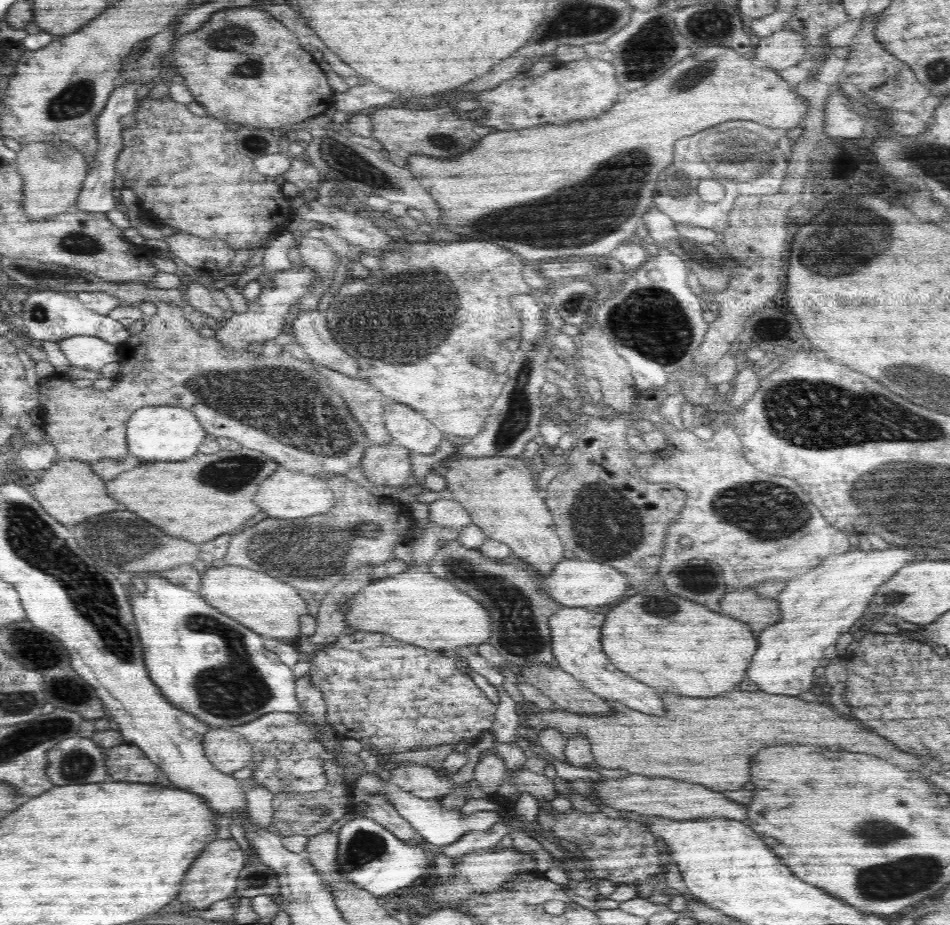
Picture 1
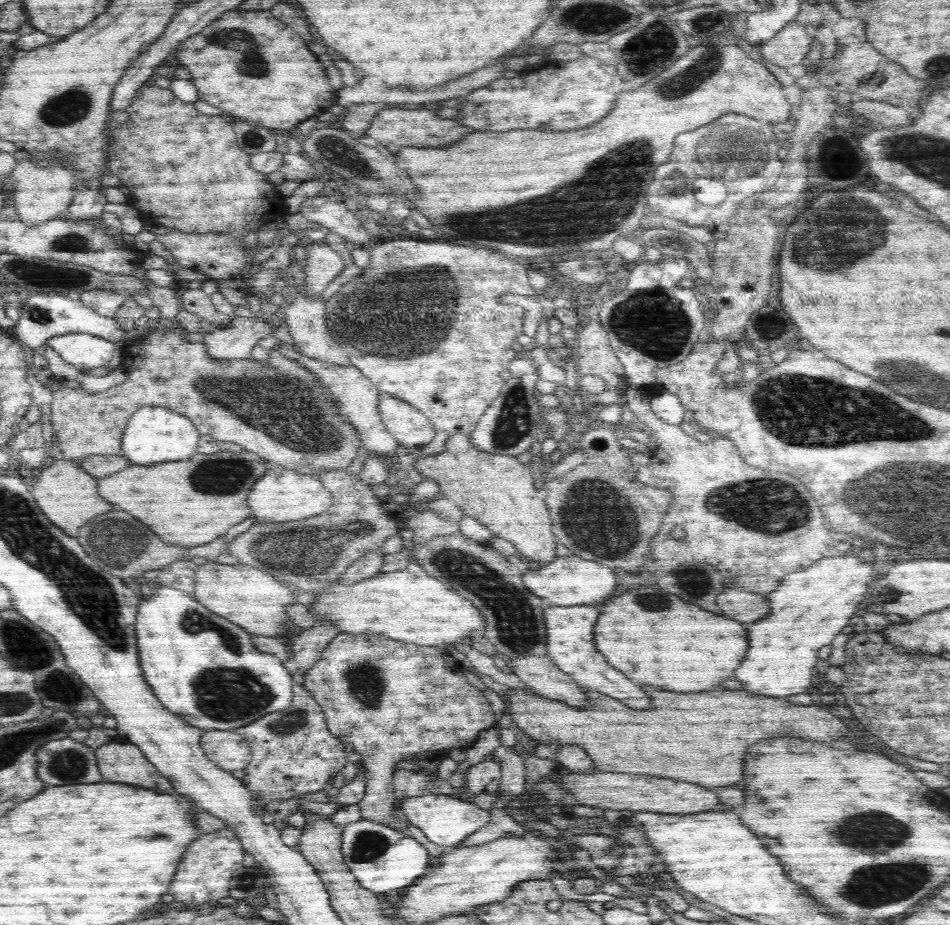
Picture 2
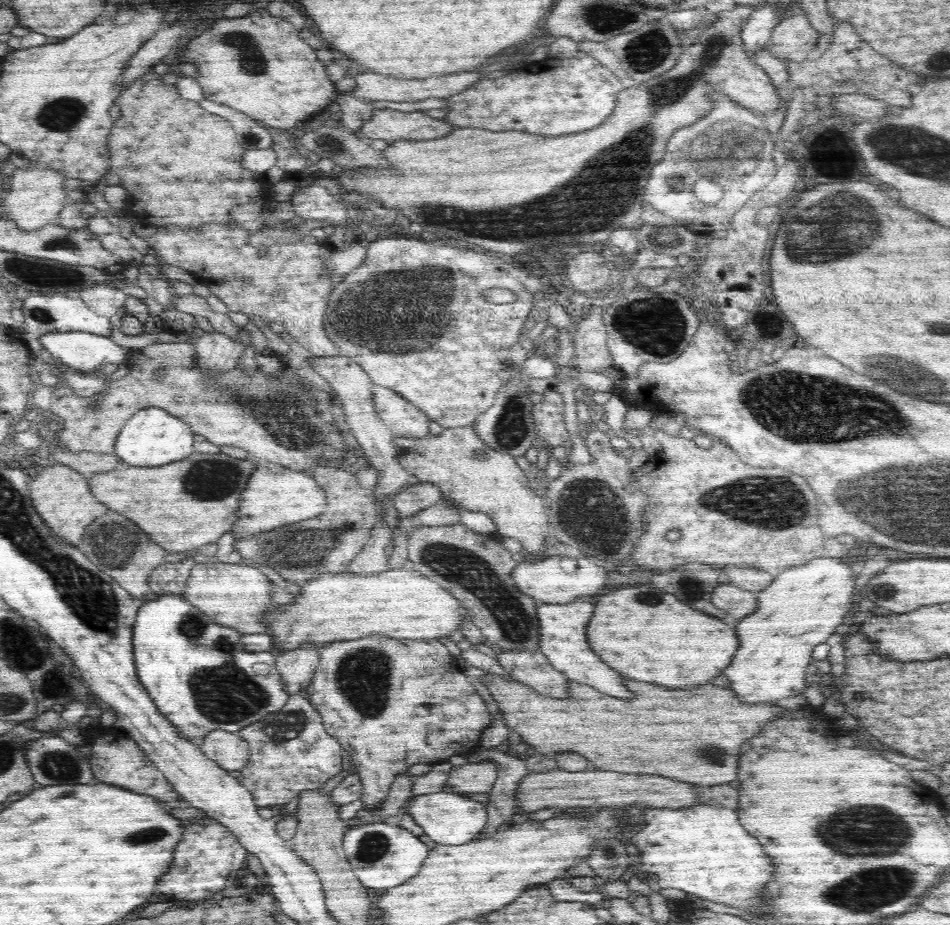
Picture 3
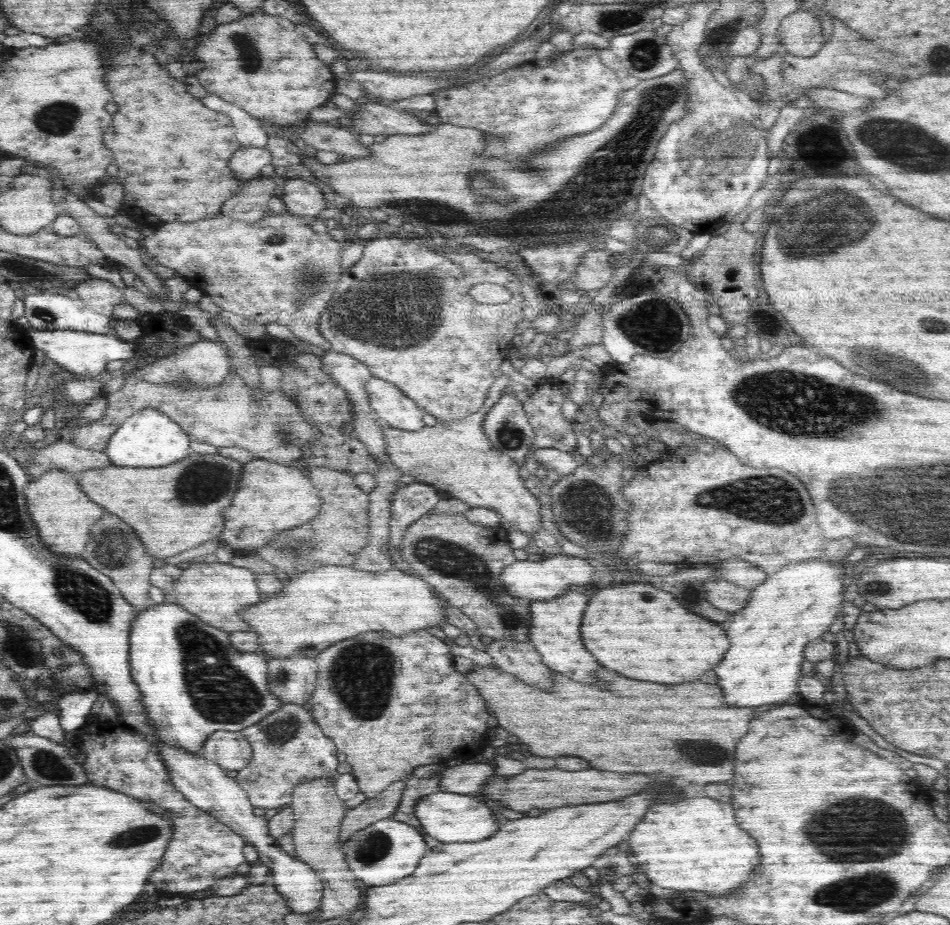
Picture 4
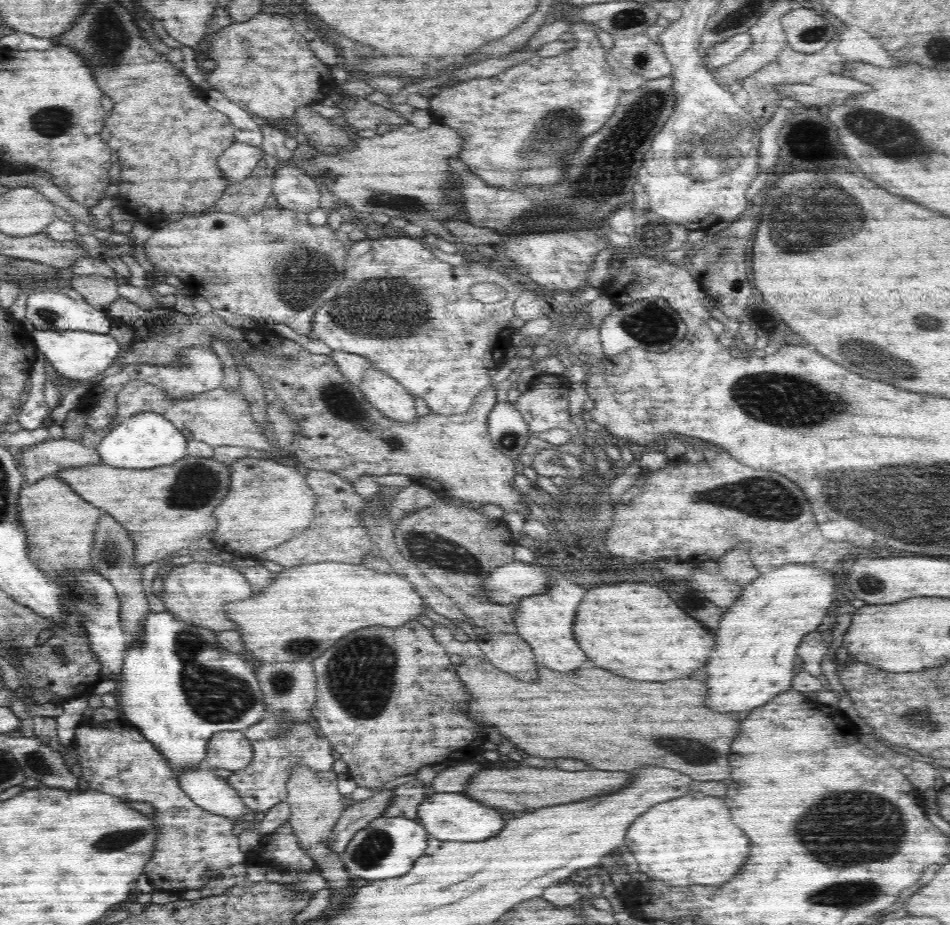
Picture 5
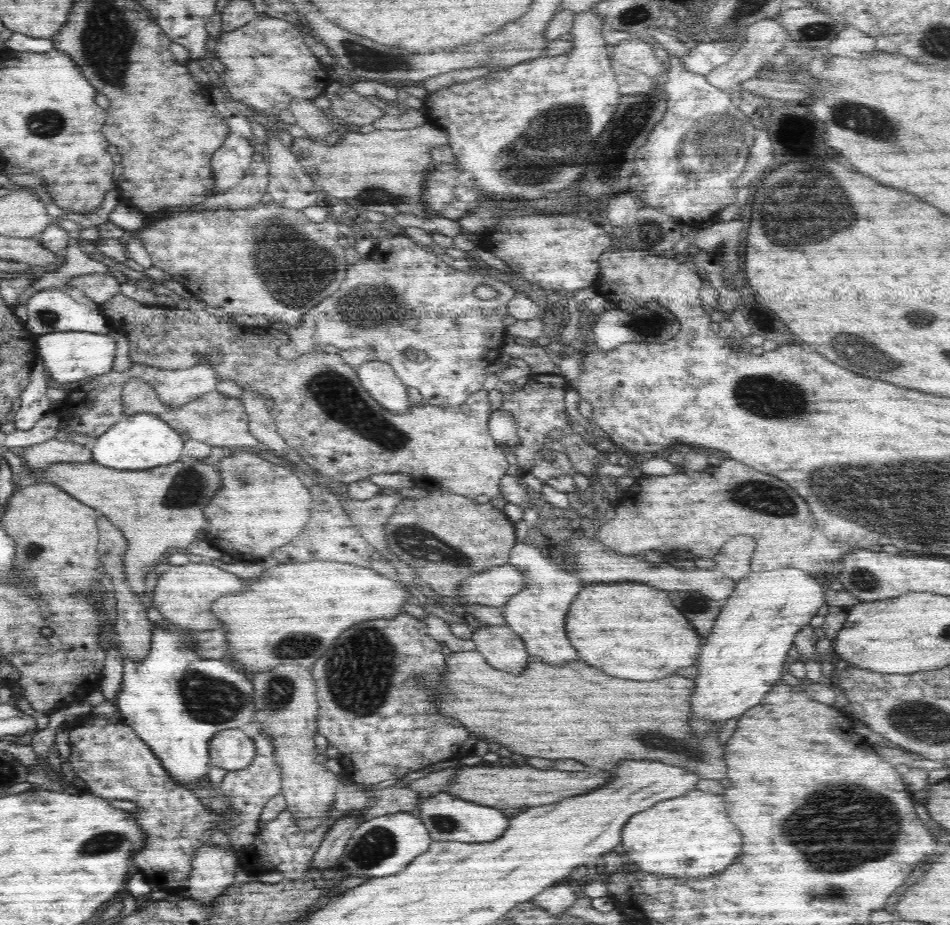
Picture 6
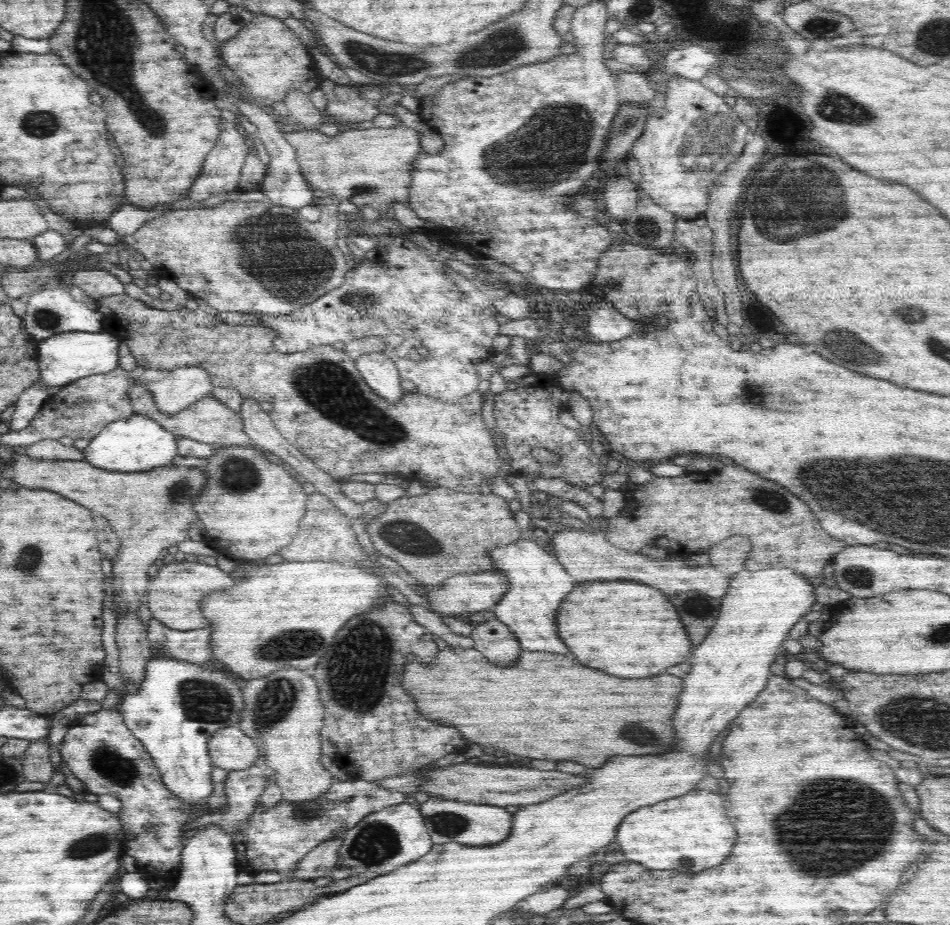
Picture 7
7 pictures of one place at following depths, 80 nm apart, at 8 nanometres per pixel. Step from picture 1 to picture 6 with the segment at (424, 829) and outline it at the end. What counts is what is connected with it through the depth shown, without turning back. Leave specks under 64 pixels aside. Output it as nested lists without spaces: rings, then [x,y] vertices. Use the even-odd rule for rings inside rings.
[[[445,792],[436,793],[422,800],[419,817],[424,827],[428,829],[430,838],[445,843],[452,840],[458,843],[492,842],[499,839],[509,826],[509,818],[497,808],[479,805]]]

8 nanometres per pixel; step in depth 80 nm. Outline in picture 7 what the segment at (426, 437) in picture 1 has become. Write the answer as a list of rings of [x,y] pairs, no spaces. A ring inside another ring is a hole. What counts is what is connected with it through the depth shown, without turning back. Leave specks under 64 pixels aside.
[[[383,351],[360,356],[356,360],[356,368],[378,396],[384,396],[390,404],[400,402],[400,398],[404,396],[404,389],[400,386],[399,370]]]

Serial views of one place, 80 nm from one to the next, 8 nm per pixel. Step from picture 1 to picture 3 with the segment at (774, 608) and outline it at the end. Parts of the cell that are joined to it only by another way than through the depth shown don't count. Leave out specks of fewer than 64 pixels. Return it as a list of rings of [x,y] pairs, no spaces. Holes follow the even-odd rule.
[[[720,583],[711,594],[711,601],[719,609],[725,610],[730,616],[742,620],[744,616],[750,616],[756,612],[758,596],[754,592],[744,592],[732,583]]]

